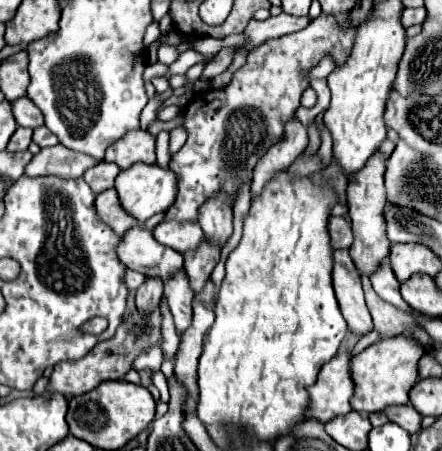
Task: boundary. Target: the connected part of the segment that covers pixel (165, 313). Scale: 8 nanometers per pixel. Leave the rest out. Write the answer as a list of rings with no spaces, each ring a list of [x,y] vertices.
[[[166,298],[160,300],[160,310],[162,310],[162,352],[164,352],[164,358],[172,358],[178,350],[180,338],[174,330],[174,322],[172,322],[172,314],[168,310]]]

